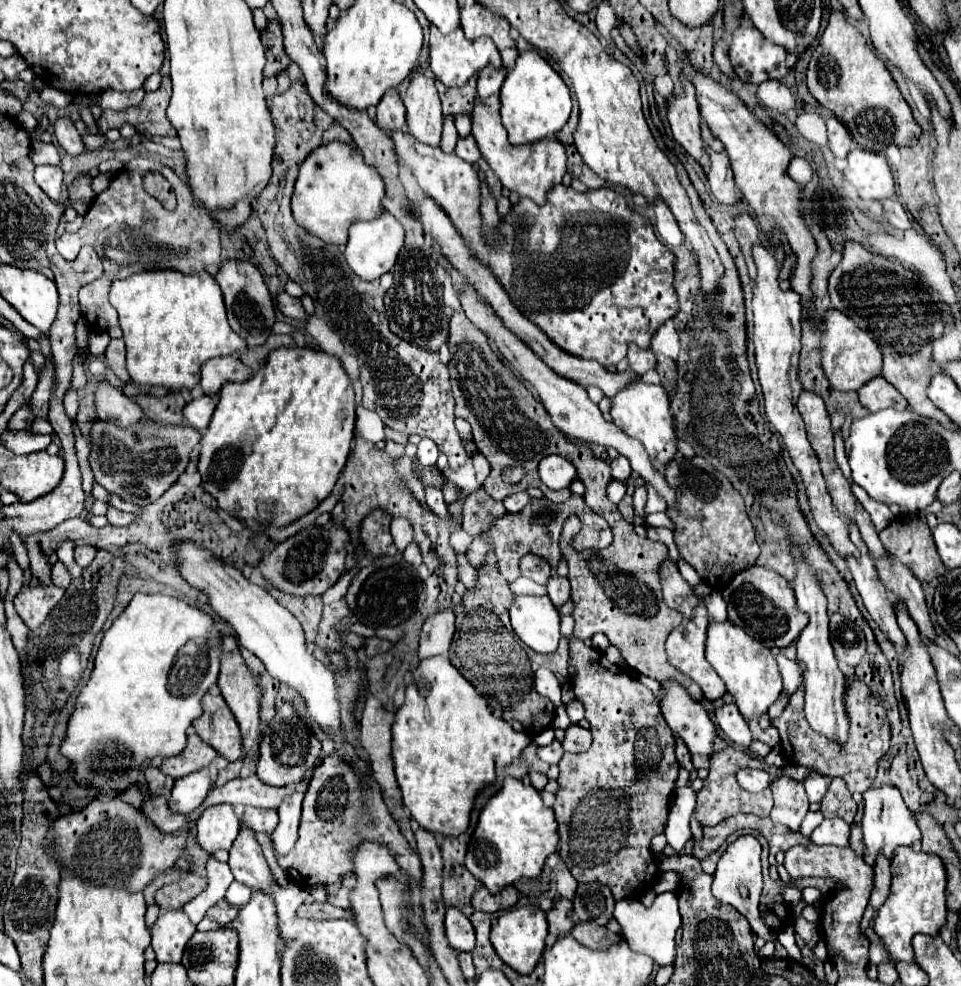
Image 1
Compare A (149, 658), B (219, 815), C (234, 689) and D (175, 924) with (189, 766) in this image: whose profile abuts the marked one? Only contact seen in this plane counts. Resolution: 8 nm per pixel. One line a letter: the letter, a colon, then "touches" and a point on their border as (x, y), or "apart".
A: touches (182, 750)
B: apart
C: apart
D: apart

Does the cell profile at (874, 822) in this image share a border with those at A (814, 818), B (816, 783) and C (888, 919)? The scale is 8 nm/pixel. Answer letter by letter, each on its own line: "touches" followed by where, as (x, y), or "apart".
A: apart
B: apart
C: touches (897, 847)

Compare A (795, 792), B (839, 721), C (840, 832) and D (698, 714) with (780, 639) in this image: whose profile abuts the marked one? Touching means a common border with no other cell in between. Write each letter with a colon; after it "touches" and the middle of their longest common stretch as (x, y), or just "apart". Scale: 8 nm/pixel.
A: apart
B: touches (799, 610)
C: apart
D: apart

